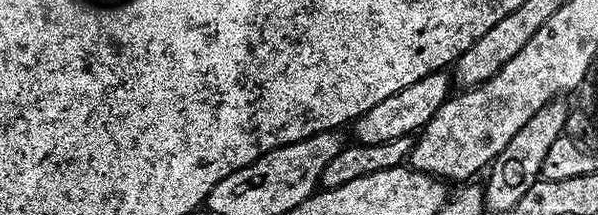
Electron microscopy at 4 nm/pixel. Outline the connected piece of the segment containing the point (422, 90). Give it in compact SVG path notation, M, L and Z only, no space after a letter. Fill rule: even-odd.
M448 70L436 71L419 81L415 85L407 85L407 89L399 89L399 93L391 93L391 97L379 101L379 105L371 105L367 113L353 120L352 138L363 145L380 145L382 141L395 141L395 137L413 137L422 127L435 117L435 113L450 98L451 75Z

